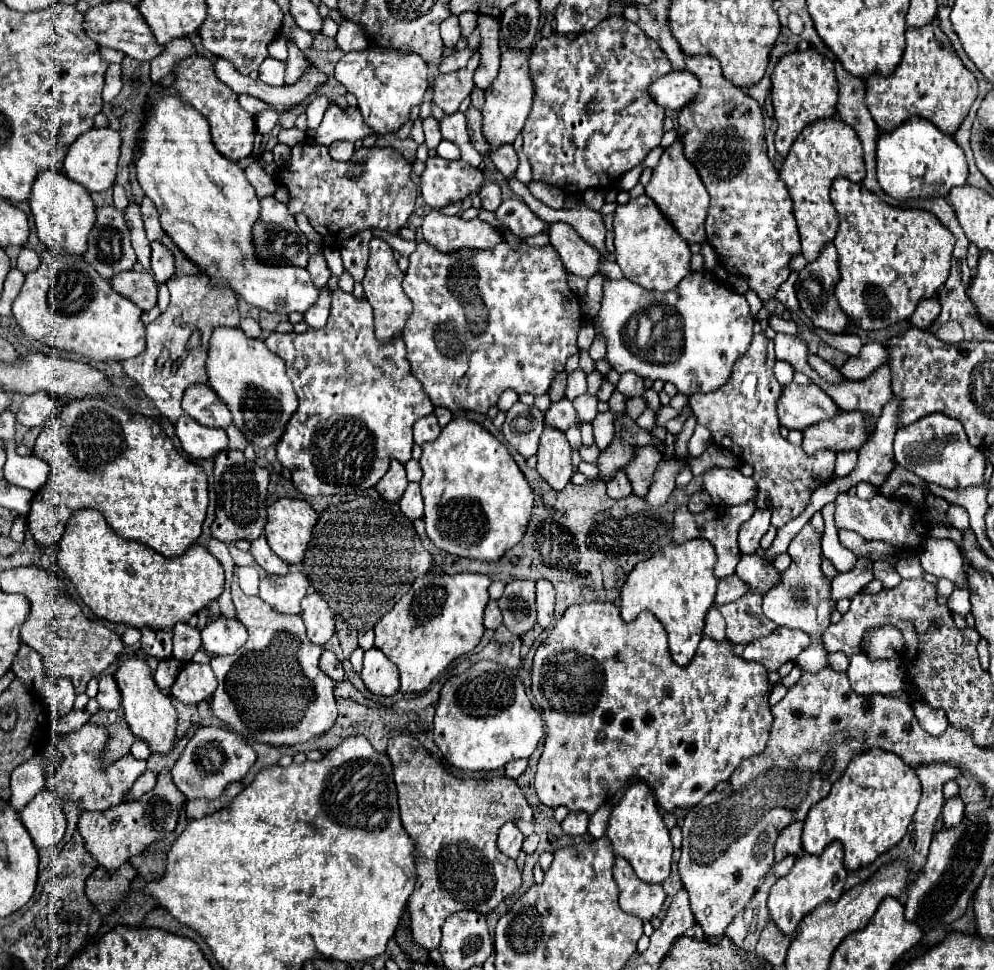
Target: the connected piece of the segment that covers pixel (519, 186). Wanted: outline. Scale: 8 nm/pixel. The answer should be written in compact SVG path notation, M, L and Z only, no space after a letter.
M516 179L507 182L509 188L531 208L539 218L547 223L567 222L571 224L585 242L589 242L593 248L597 248L601 254L607 254L605 250L605 224L601 212L589 210L587 206L577 206L572 209L554 210L539 200L535 199L528 191L525 184Z

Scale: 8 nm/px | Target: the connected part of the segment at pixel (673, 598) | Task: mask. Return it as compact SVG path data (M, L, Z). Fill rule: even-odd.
M689 540L685 544L669 544L659 554L639 562L621 588L621 616L625 622L637 618L645 608L651 610L669 634L669 652L679 666L687 666L703 638L705 614L713 606L717 578L713 566L717 562L711 542Z

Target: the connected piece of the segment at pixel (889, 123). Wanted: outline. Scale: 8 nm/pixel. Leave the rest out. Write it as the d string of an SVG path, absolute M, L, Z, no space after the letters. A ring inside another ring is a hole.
M937 22L921 28L907 28L905 38L907 48L895 72L887 76L875 72L867 78L865 102L869 112L881 132L891 132L907 118L919 116L933 122L941 132L953 134L977 96L977 78L965 68L961 58L957 58L957 52Z

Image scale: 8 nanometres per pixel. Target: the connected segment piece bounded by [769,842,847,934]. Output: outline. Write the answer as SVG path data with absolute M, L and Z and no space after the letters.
M831 842L825 846L821 856L813 854L801 854L795 858L795 864L791 868L791 874L785 878L779 878L769 894L769 914L771 920L785 932L793 934L803 920L805 914L809 914L815 906L827 902L827 900L837 900L843 894L843 886L847 880L847 868L843 864L843 846L839 842Z

